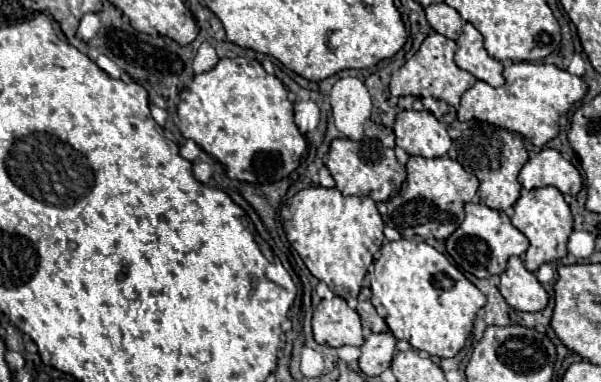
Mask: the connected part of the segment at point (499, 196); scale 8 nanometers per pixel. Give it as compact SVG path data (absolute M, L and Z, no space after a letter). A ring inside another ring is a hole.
M478 124L462 132L462 136L456 140L456 148L458 148L456 160L464 166L464 170L468 170L480 180L478 194L488 208L508 210L510 206L516 204L522 190L518 182L518 172L528 162L528 152L524 148L520 134L488 124Z

